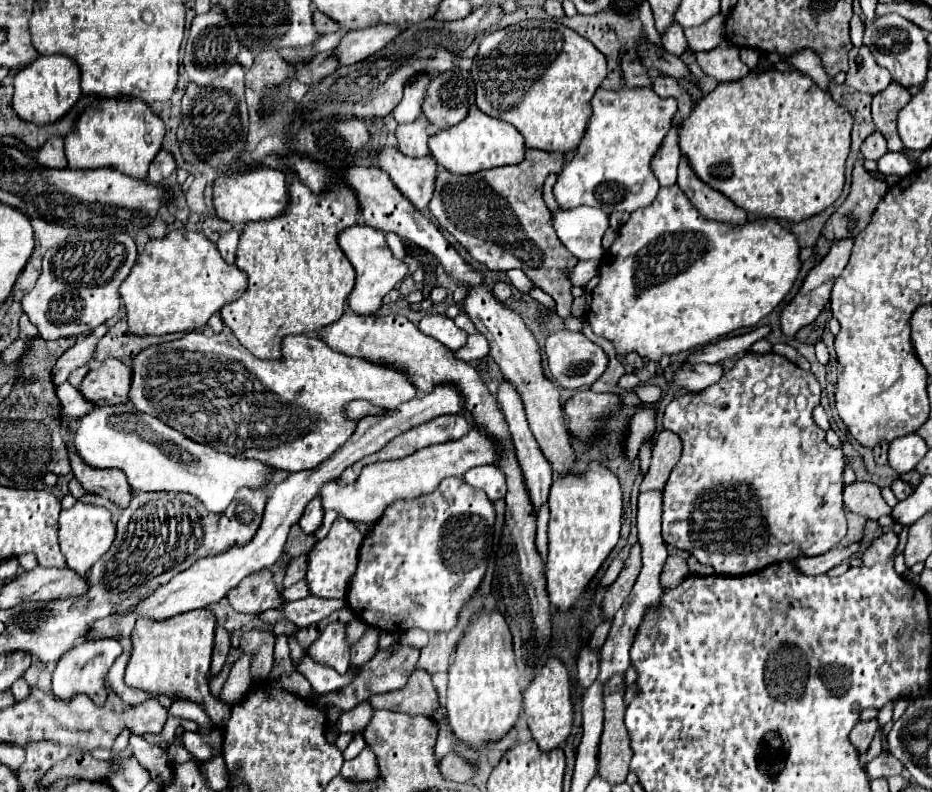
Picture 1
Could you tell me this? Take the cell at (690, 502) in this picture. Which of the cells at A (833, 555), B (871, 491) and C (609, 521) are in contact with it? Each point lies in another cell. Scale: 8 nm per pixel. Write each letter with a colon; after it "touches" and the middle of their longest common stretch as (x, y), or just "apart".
A: touches (814, 555)
B: touches (843, 497)
C: apart

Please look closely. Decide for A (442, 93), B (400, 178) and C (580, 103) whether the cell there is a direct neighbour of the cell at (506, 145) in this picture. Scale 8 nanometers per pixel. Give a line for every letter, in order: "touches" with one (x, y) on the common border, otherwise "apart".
A: touches (458, 122)
B: touches (434, 159)
C: touches (503, 121)

